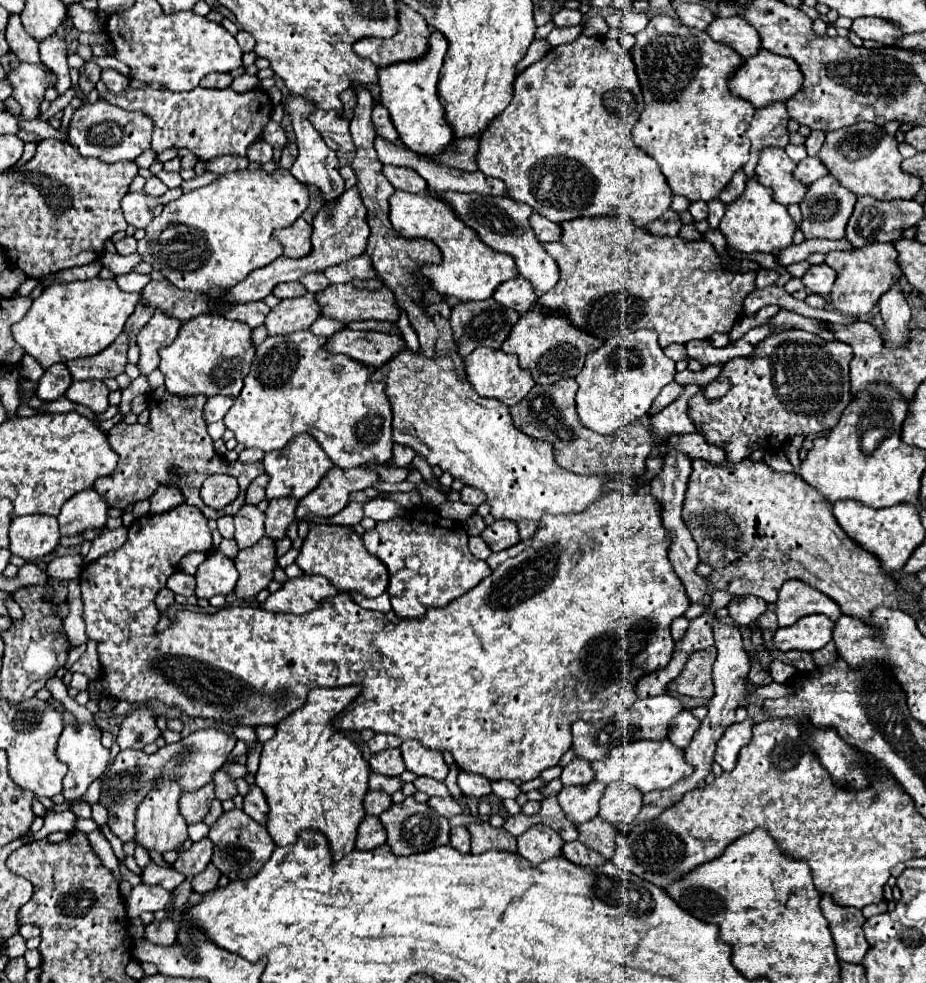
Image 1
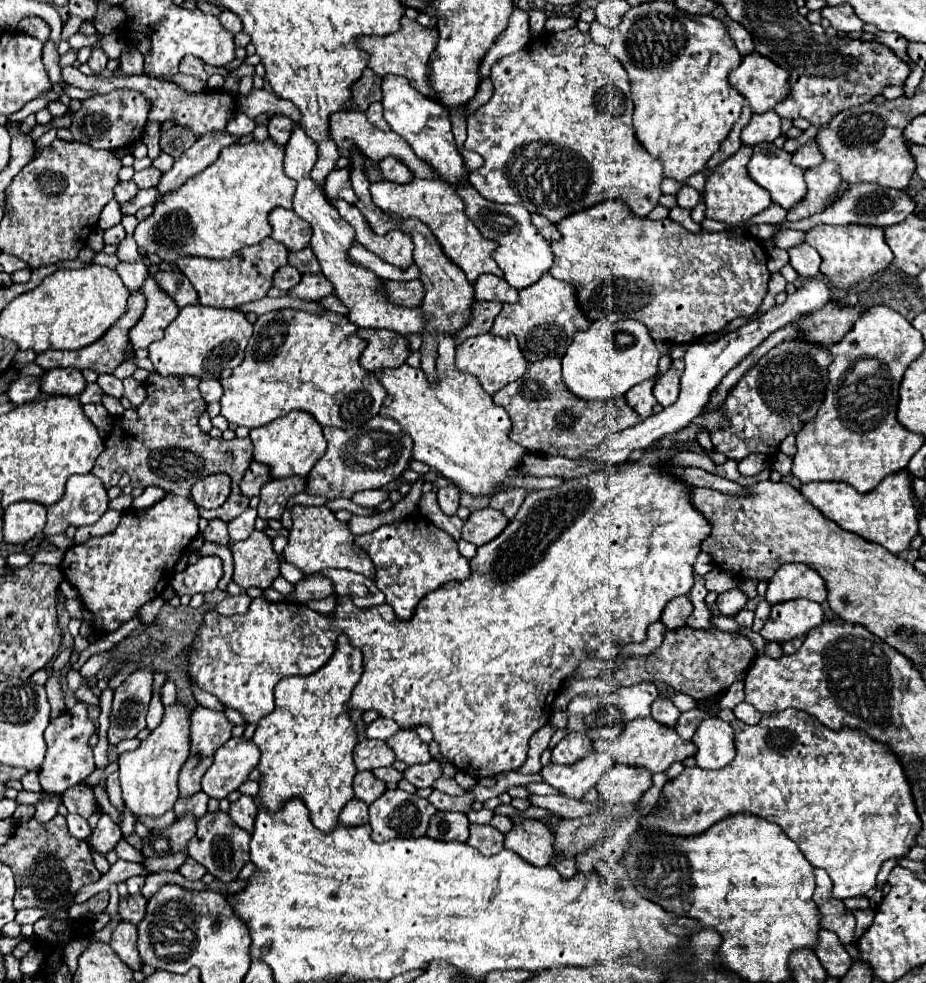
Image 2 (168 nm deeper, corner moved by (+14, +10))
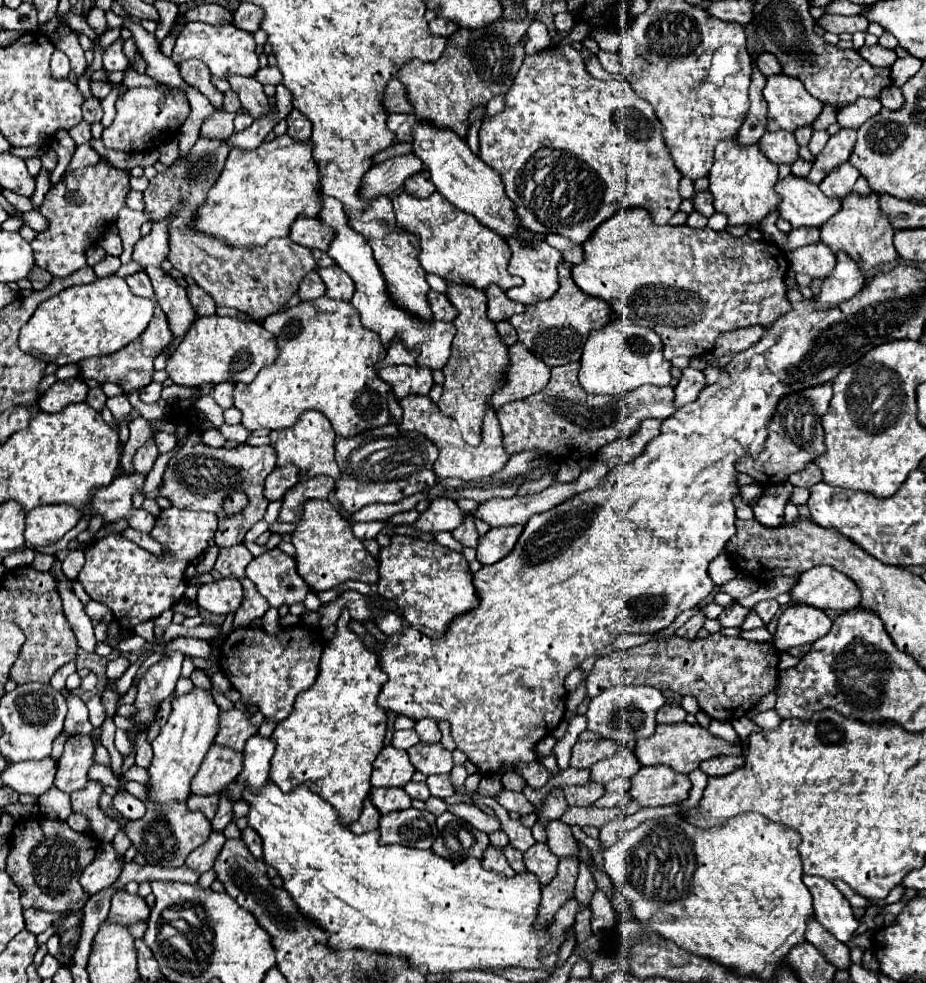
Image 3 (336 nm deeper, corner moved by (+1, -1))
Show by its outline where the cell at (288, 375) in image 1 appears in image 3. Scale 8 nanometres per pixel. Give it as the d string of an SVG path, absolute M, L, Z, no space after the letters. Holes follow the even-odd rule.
M327 296L311 302L301 302L295 308L267 316L263 320L263 328L275 334L279 356L271 366L263 368L251 384L235 384L235 408L243 414L241 426L245 430L279 430L293 426L309 408L323 412L339 436L355 436L359 432L393 422L387 406L391 386L383 382L375 372L375 364L383 360L387 350L383 348L379 334L363 328L359 314L349 302L329 300Z

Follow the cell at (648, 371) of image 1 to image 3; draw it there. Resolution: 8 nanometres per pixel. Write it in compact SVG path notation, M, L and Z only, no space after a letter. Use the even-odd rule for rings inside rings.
M619 318L601 330L593 330L583 346L579 384L587 394L623 396L643 384L667 386L671 382L671 362L663 358L661 338L651 328L639 328Z

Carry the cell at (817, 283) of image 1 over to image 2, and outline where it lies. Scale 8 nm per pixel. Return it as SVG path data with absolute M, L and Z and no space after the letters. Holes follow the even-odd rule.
M806 241L796 247L790 247L788 255L790 255L790 265L798 271L800 277L808 277L808 279L820 277L820 255Z

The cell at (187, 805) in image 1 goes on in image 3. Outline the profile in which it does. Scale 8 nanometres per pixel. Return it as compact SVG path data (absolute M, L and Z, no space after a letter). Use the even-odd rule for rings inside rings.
M213 744L201 762L199 772L191 780L191 794L219 794L221 788L231 784L241 772L241 760L241 752L231 752L231 748L219 748Z

